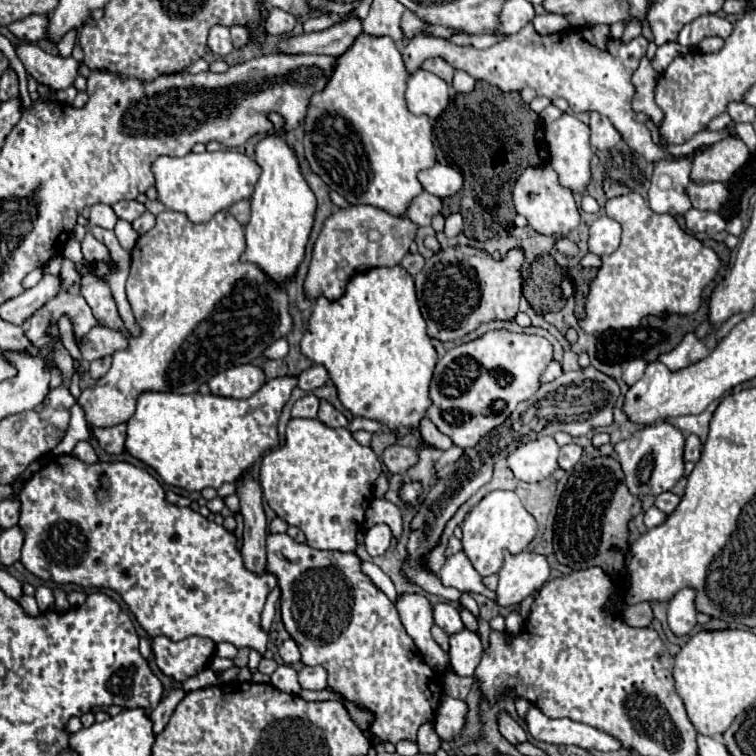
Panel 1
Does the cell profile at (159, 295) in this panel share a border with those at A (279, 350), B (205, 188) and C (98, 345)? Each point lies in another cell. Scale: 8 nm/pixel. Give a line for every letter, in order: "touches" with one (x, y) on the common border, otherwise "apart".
A: touches (269, 344)
B: touches (195, 222)
C: touches (124, 347)

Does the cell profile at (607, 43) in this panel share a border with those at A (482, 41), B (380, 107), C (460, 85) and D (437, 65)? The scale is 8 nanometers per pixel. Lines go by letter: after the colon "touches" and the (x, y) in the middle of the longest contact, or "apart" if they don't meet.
A: touches (474, 45)
B: touches (403, 62)
C: touches (467, 73)
D: touches (440, 58)

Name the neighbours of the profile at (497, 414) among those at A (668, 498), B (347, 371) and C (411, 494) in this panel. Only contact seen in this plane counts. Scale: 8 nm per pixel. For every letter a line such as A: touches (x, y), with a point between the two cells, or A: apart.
A: apart
B: touches (429, 388)
C: apart

